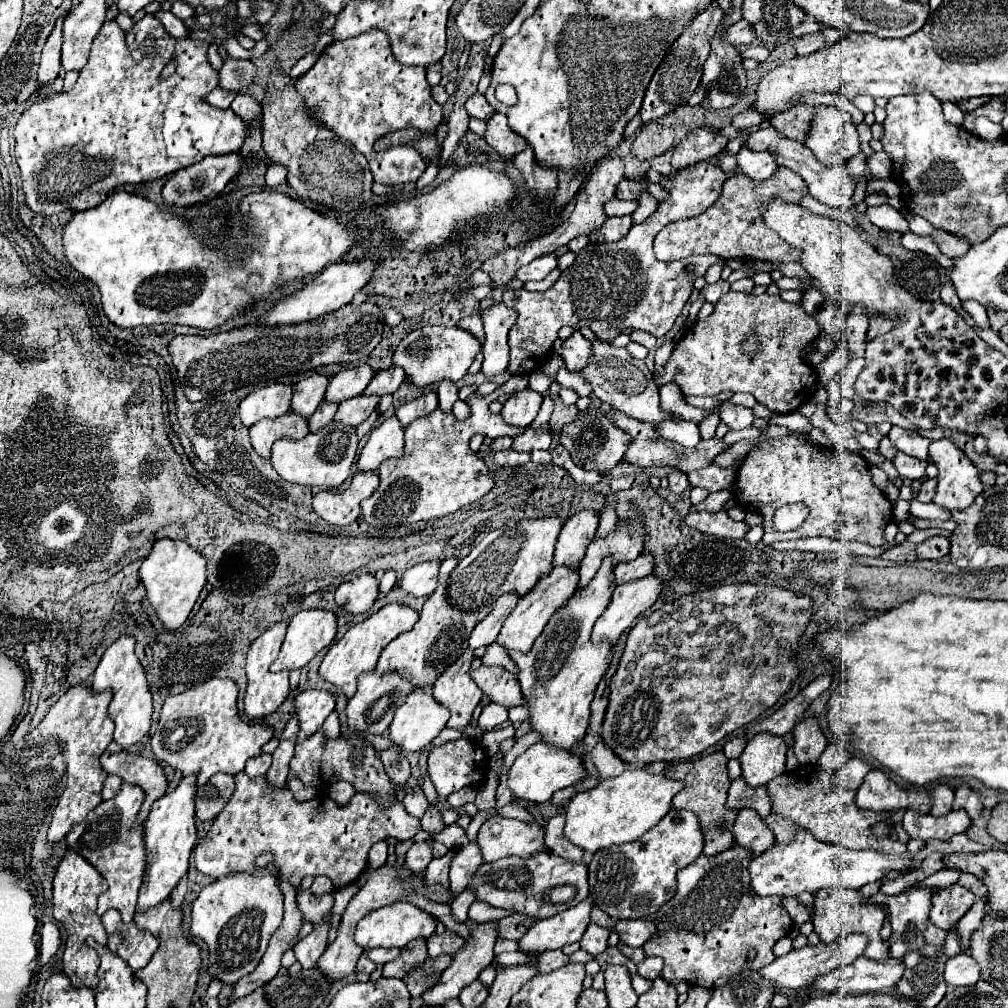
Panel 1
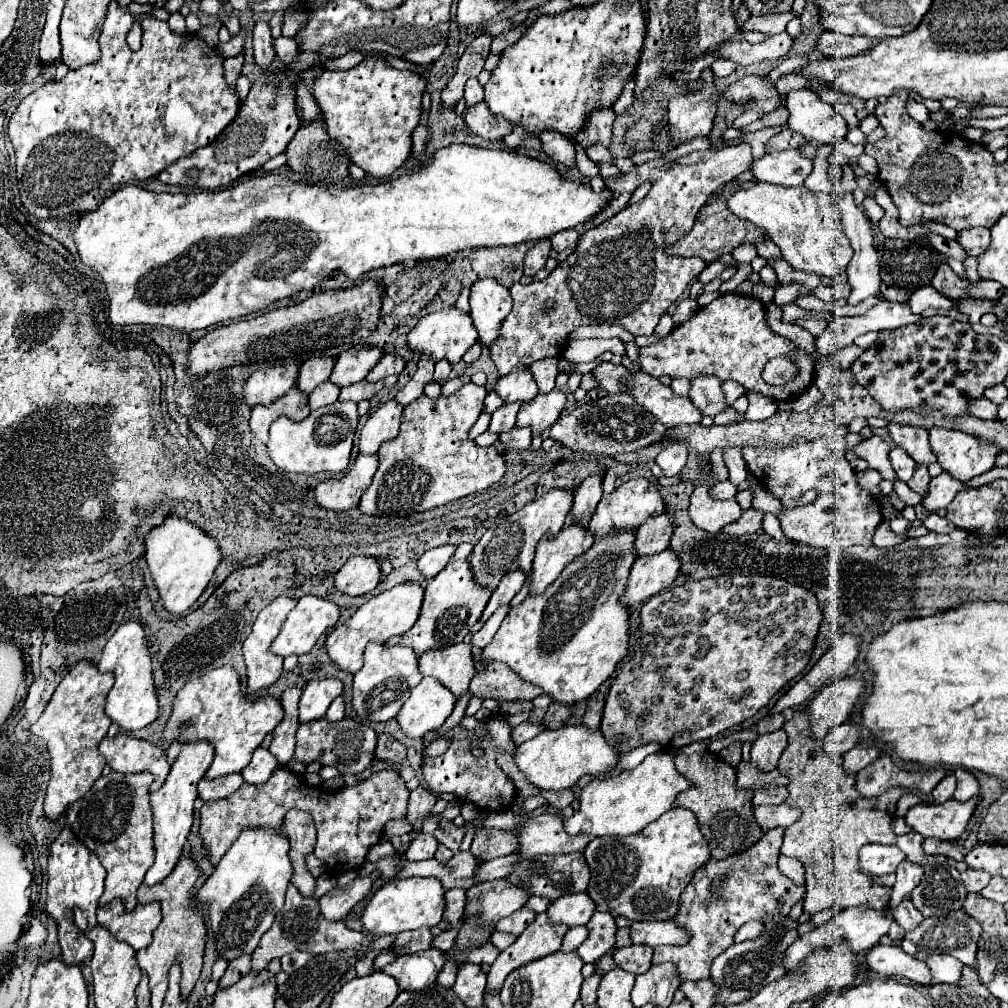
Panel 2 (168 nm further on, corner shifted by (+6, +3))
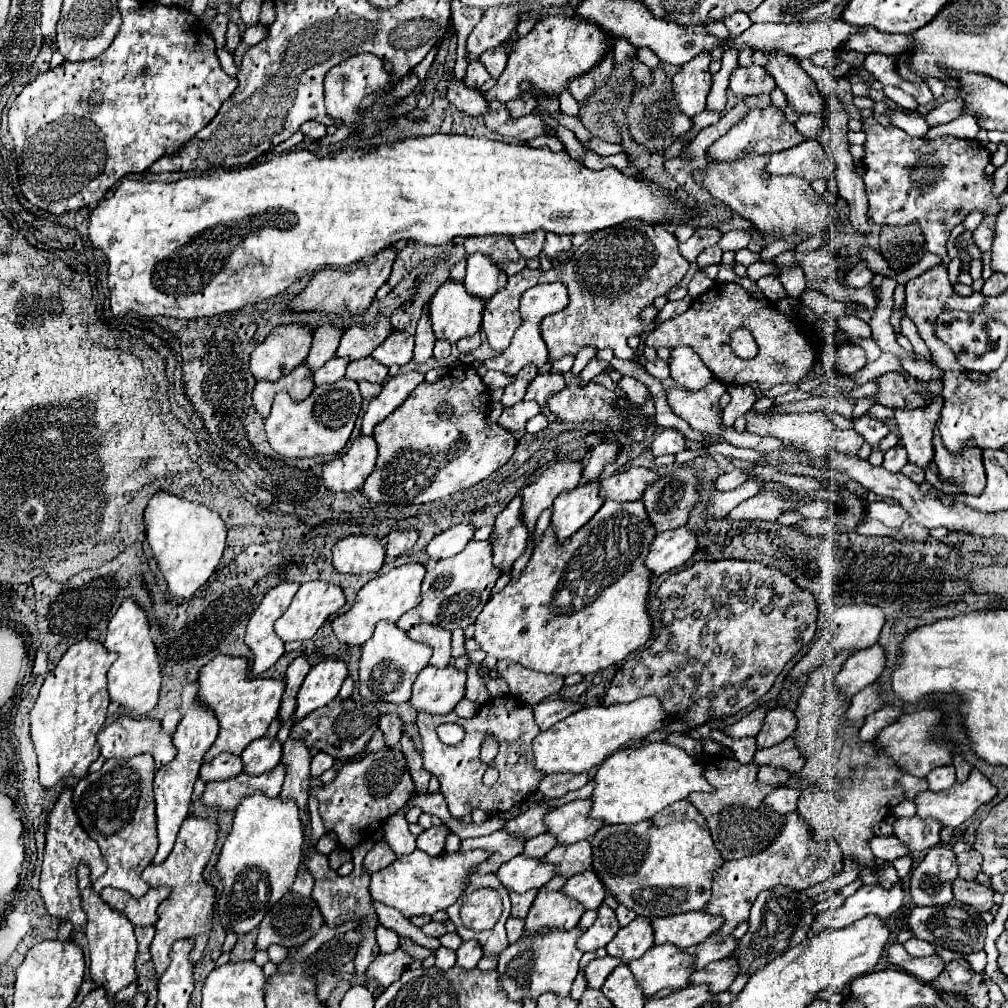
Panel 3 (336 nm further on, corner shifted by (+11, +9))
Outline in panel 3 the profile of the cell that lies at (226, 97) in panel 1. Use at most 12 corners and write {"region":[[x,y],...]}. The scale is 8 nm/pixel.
{"region":[[228,22],[226,46],[230,52],[240,44],[240,28],[236,22]]}

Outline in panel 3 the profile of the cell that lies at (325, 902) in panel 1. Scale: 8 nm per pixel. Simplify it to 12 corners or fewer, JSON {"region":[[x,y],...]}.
{"region":[[304,740],[284,742],[286,780],[280,796],[296,800],[302,822],[310,790],[312,754]]}

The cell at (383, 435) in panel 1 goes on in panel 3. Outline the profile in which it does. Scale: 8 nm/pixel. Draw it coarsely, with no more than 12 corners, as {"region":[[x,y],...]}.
{"region":[[420,372],[396,374],[370,402],[362,434],[392,414],[418,384]]}

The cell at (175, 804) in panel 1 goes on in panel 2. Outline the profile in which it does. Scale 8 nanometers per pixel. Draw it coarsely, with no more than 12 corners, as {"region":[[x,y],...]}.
{"region":[[207,742],[181,746],[151,794],[155,862],[143,884],[163,882],[193,826],[197,782],[213,762]]}

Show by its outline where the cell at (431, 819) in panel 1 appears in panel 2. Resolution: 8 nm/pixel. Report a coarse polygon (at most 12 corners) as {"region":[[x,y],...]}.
{"region":[[419,786],[409,798],[407,822],[431,816],[437,798]]}

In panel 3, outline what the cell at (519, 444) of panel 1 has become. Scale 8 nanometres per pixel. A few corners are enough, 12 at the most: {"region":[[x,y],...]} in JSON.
{"region":[[538,374],[524,400],[542,408],[550,394],[566,386],[562,374]]}

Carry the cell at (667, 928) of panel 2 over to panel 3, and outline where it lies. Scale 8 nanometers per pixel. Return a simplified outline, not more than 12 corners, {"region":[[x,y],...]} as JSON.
{"region":[[688,912],[652,920],[658,944],[690,948],[722,928],[722,916]]}

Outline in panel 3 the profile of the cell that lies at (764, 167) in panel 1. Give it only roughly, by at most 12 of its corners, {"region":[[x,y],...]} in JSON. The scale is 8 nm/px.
{"region":[[804,140],[770,154],[766,172],[828,178],[834,158],[820,142]]}

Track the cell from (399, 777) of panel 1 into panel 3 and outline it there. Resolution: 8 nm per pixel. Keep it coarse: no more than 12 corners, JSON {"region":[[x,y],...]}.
{"region":[[384,714],[380,730],[386,746],[396,746],[402,736],[398,714]]}

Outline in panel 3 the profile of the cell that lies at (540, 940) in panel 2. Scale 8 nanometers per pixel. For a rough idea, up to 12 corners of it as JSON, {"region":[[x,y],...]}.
{"region":[[540,890],[524,934],[574,928],[586,908],[562,890]]}

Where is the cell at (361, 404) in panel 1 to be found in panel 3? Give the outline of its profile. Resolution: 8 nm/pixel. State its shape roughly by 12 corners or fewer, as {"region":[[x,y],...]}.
{"region":[[372,356],[350,362],[346,378],[384,382],[388,368]]}

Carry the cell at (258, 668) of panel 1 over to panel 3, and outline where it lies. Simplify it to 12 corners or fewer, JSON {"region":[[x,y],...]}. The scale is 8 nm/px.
{"region":[[298,582],[270,588],[246,630],[254,674],[284,654],[274,622],[286,612]]}

